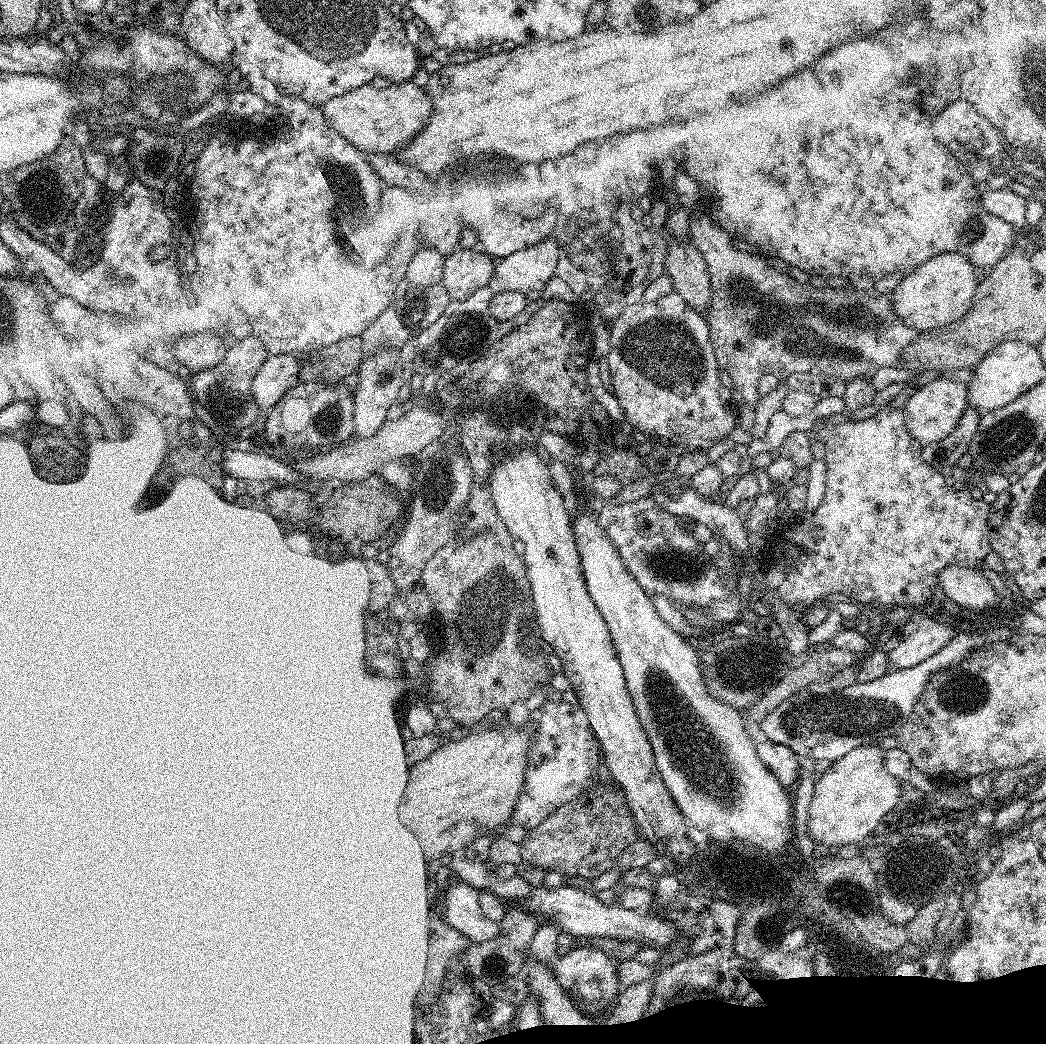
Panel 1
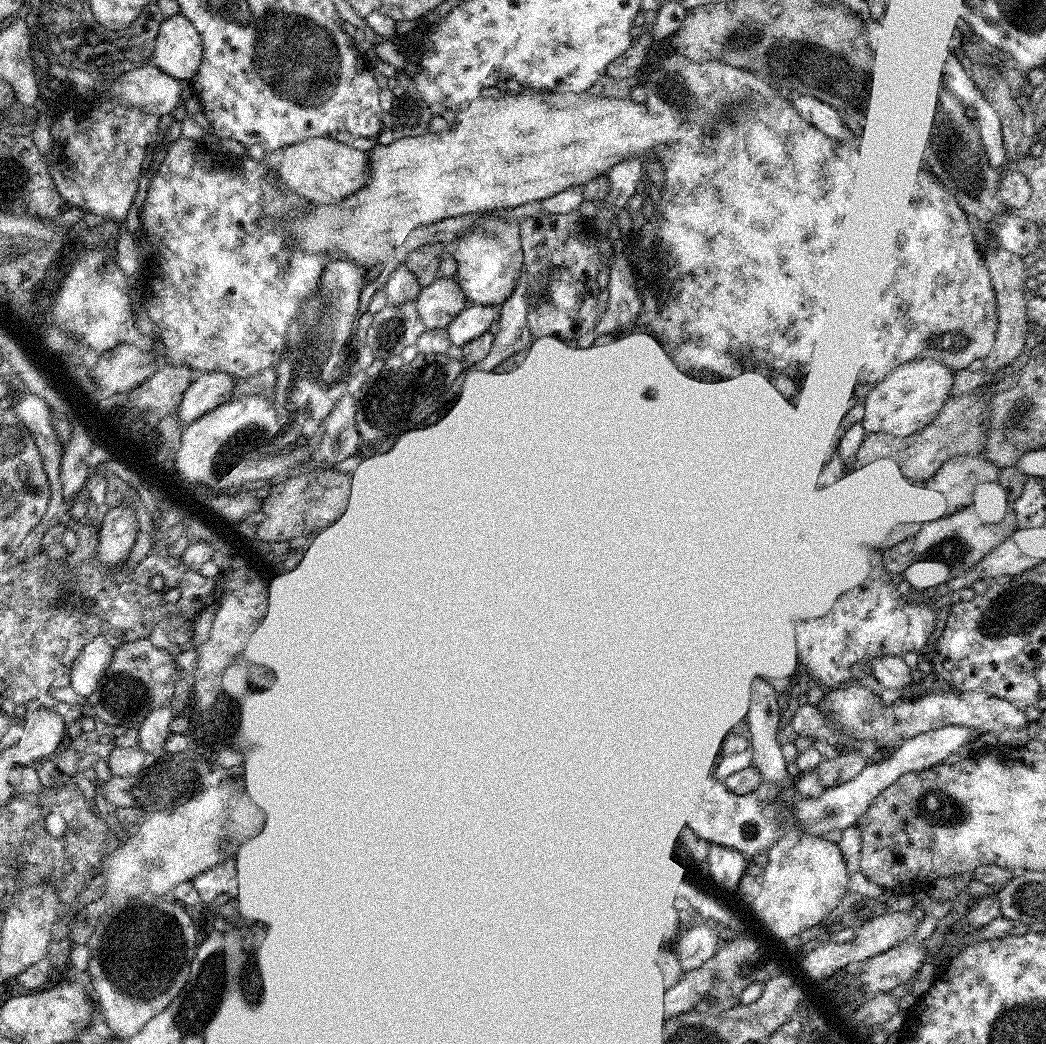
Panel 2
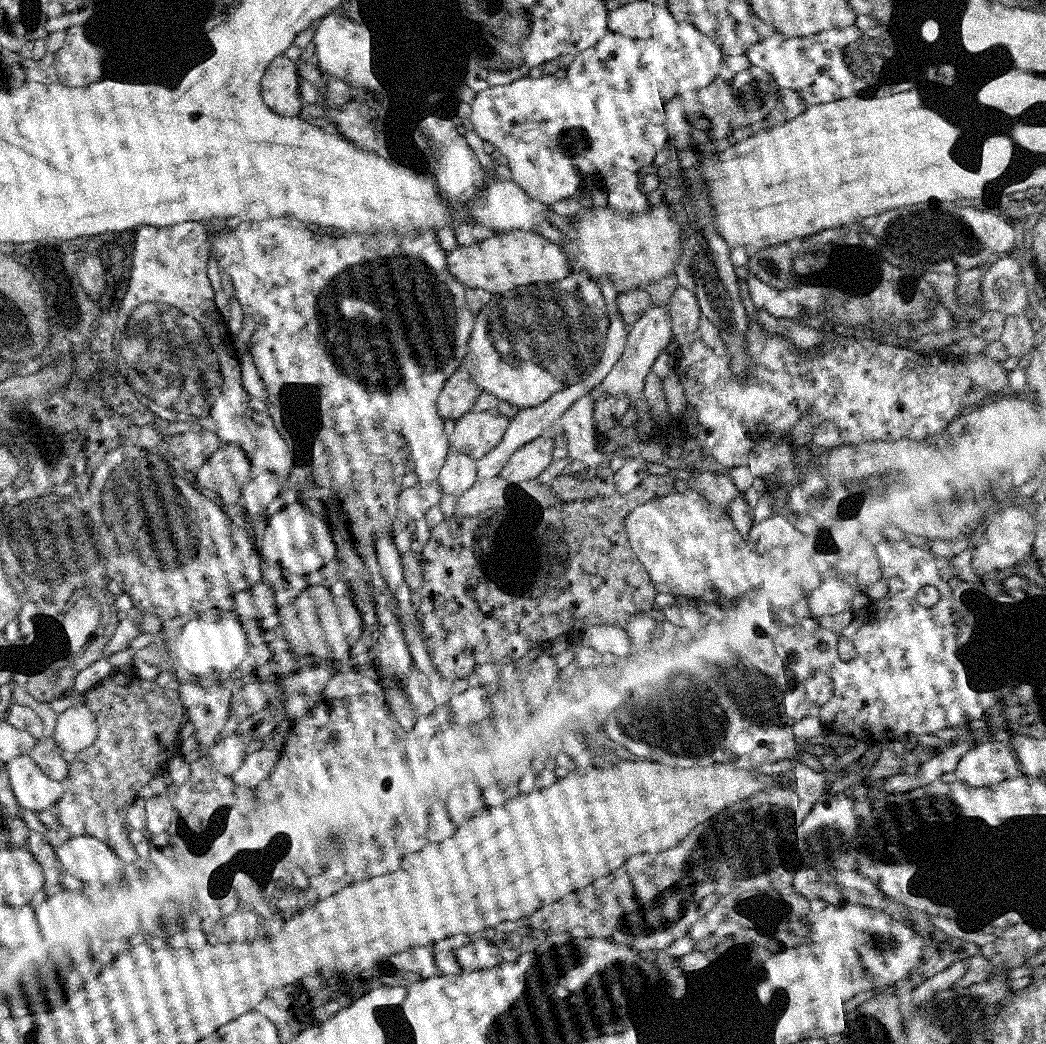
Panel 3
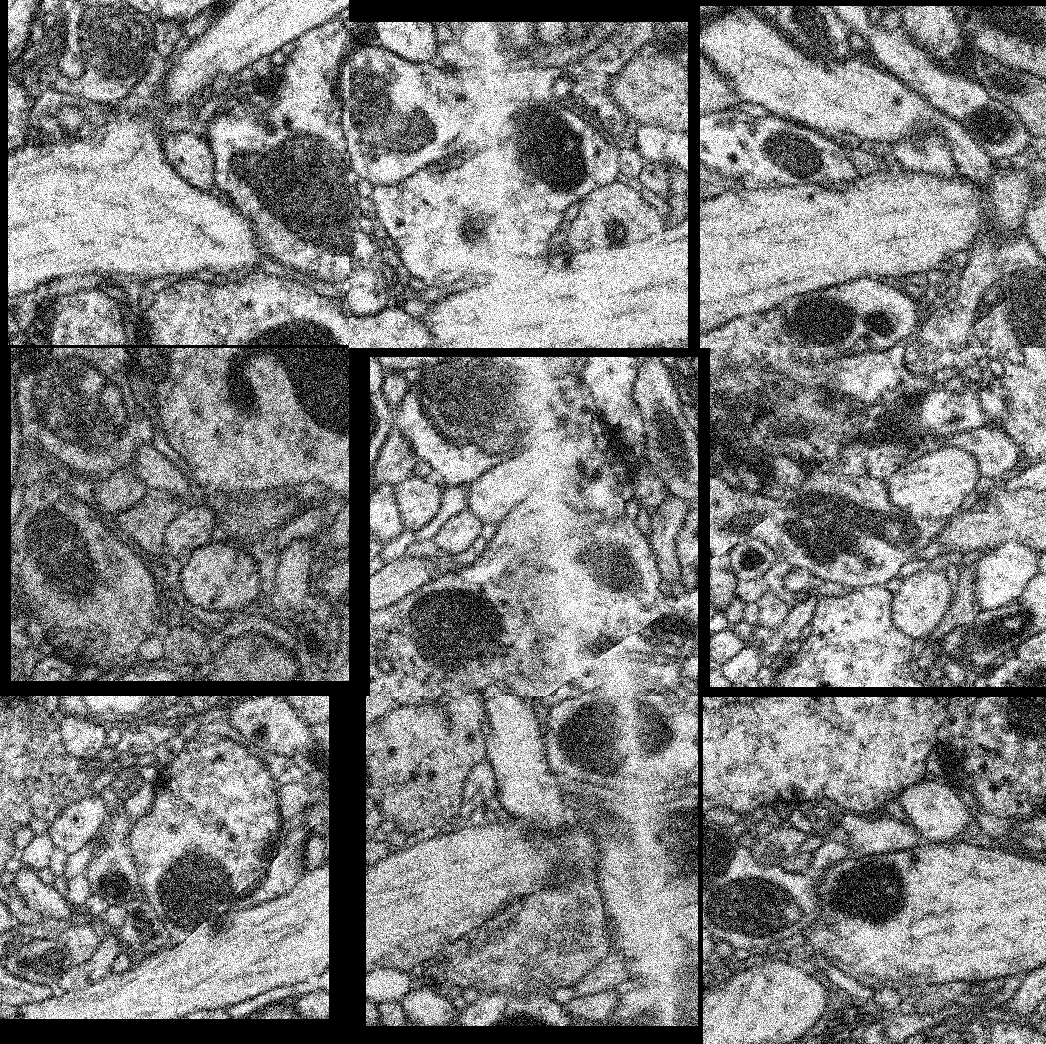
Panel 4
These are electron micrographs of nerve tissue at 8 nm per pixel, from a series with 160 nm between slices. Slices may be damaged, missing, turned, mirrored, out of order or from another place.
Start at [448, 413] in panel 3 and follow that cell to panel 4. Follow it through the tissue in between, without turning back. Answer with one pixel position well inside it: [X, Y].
[396, 463]

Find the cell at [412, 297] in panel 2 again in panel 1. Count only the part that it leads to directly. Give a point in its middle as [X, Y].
[426, 268]

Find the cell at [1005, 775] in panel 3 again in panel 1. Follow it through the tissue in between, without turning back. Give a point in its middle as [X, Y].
[922, 638]

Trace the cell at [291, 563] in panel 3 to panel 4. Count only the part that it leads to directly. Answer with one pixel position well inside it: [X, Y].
[222, 576]

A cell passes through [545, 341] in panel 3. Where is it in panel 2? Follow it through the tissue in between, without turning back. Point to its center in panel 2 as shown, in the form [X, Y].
[490, 258]

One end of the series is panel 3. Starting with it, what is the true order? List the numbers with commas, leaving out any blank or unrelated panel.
3, 4, 1, 2

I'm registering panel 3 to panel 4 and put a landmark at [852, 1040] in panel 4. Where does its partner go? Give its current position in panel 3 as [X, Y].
[932, 979]

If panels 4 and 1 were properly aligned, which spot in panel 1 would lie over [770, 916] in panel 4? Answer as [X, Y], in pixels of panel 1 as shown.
[838, 721]

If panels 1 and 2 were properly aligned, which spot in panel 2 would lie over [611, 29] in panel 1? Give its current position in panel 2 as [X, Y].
[623, 81]

